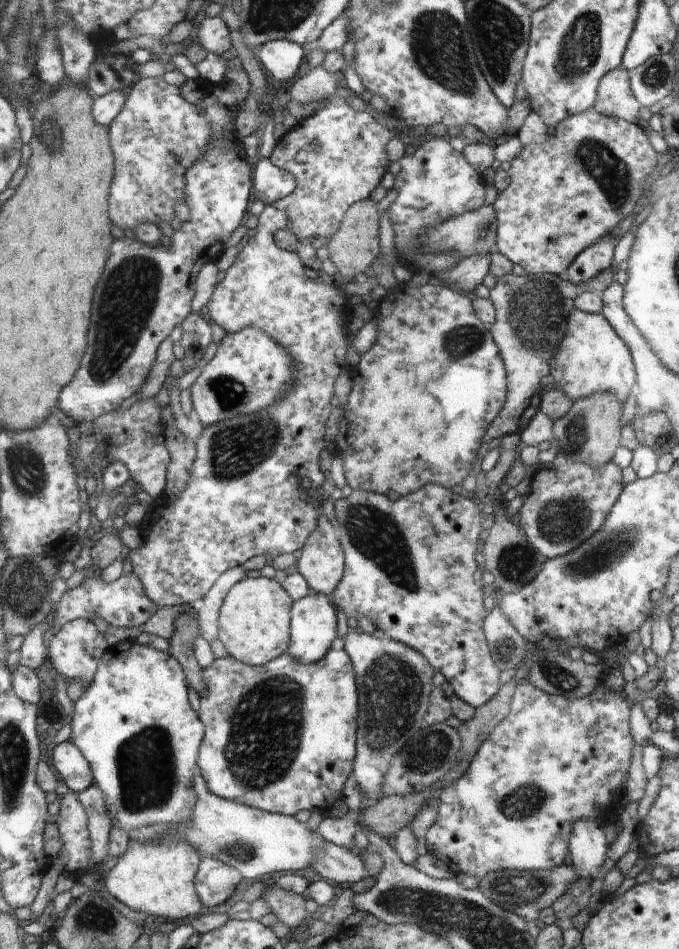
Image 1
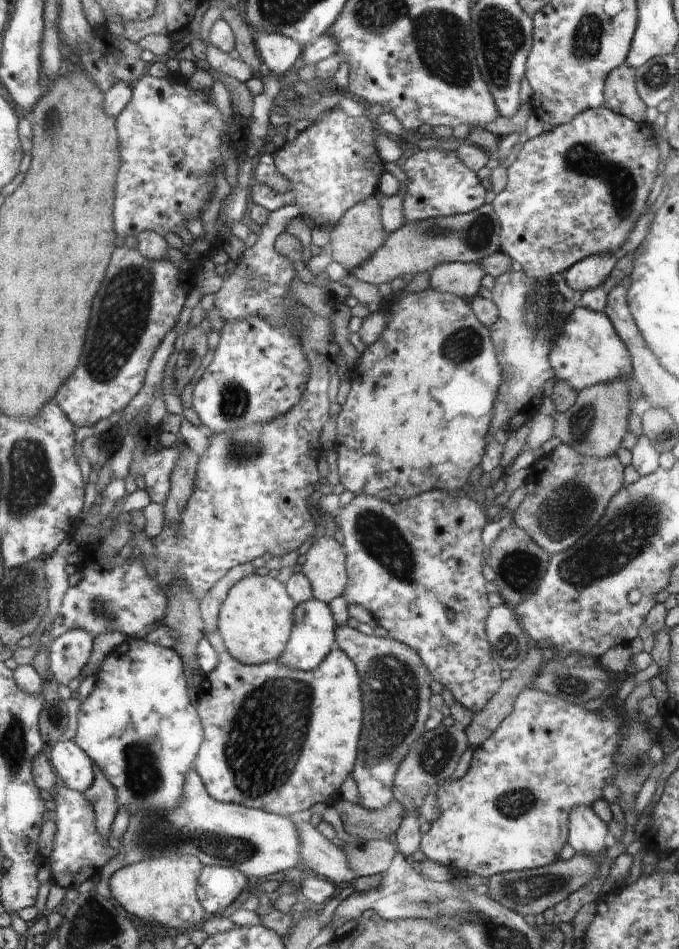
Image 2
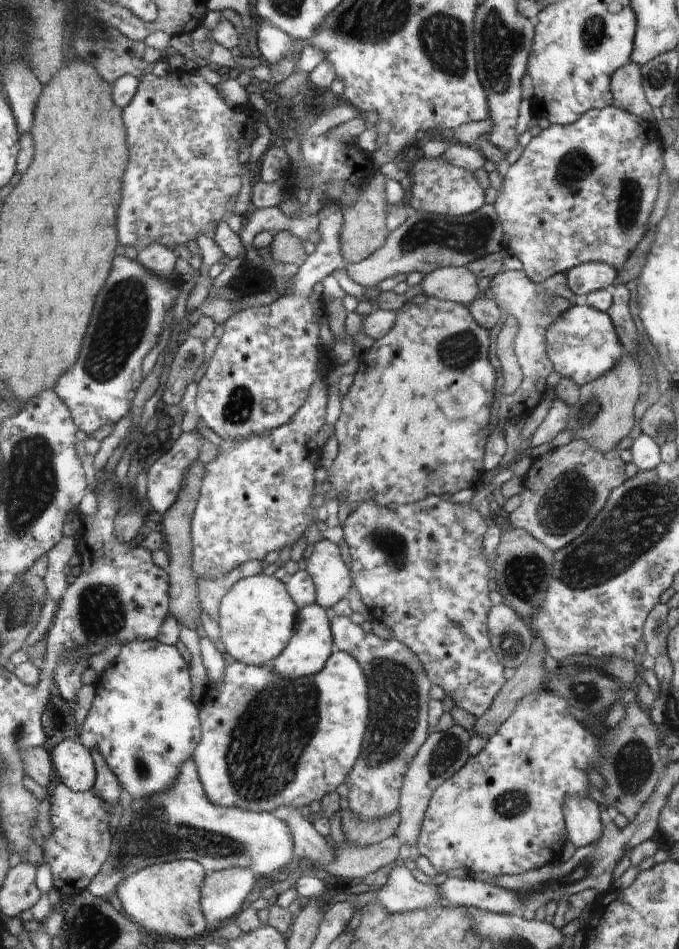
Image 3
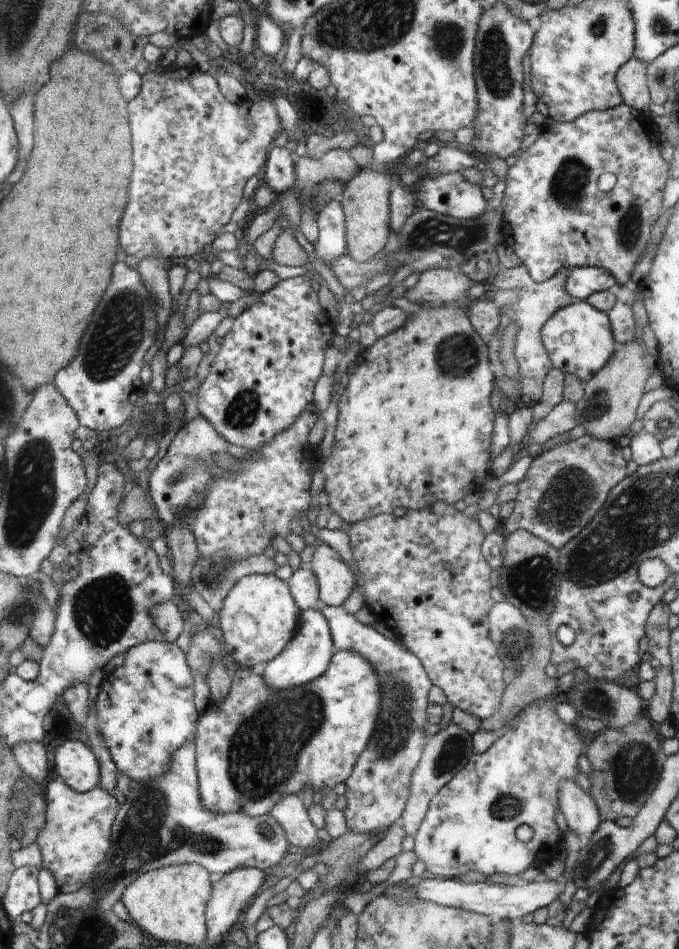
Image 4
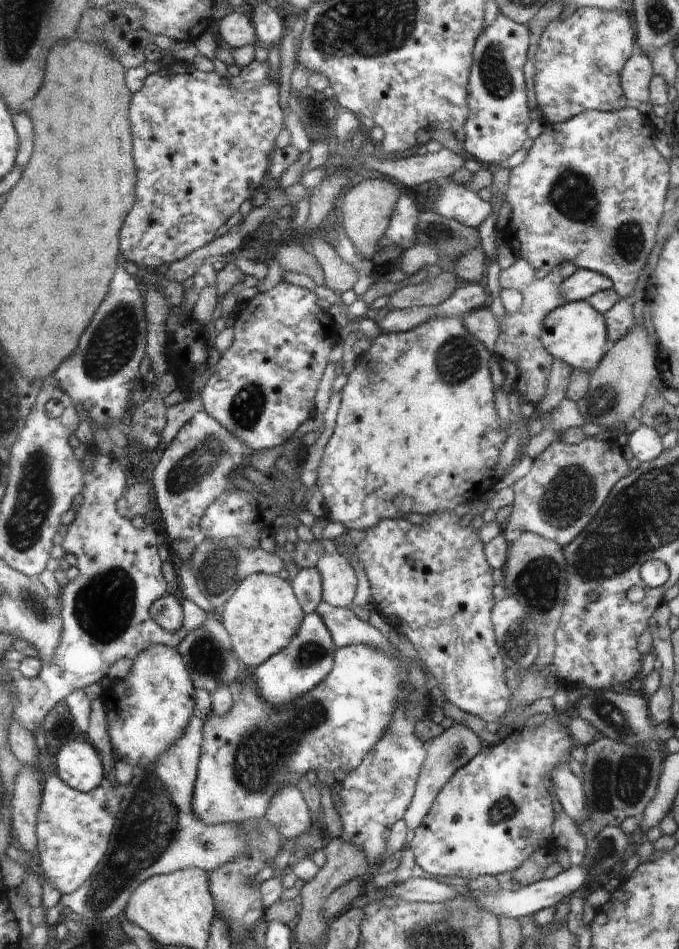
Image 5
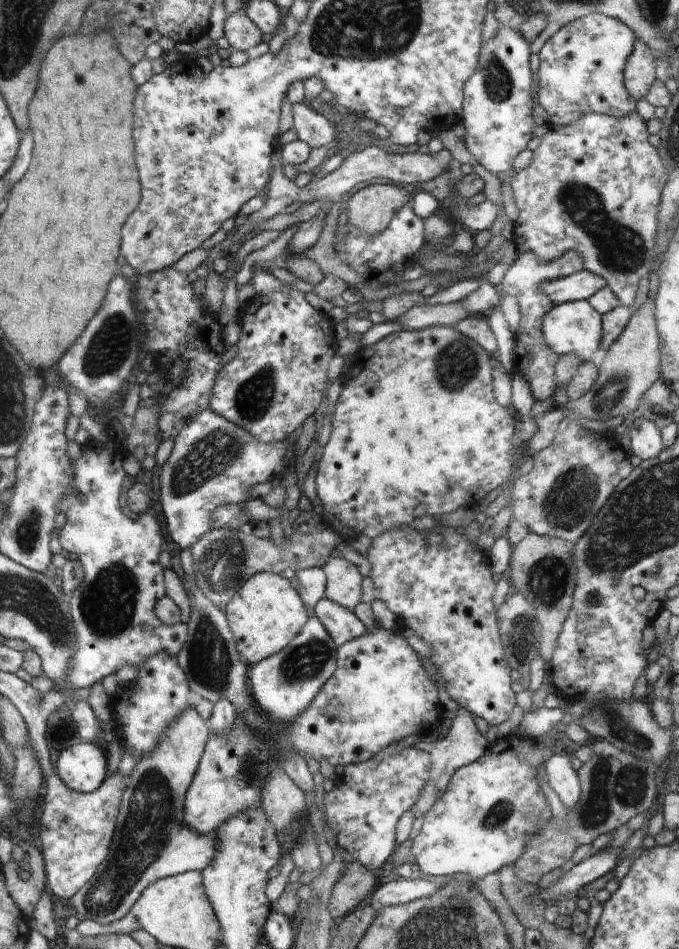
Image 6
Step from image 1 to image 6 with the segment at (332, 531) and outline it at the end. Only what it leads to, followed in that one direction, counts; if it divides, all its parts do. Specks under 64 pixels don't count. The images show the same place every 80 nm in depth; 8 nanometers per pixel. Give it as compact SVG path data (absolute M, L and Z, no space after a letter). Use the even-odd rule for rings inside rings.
M330 557L322 568L327 578L325 596L352 611L363 596L363 576L358 567L344 557Z

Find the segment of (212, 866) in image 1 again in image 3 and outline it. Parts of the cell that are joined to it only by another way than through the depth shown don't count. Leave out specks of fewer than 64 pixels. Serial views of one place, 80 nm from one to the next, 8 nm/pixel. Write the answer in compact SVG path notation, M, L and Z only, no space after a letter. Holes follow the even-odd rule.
M229 868L206 874L202 907L208 931L220 929L242 911L242 904L256 882L257 874L248 869Z

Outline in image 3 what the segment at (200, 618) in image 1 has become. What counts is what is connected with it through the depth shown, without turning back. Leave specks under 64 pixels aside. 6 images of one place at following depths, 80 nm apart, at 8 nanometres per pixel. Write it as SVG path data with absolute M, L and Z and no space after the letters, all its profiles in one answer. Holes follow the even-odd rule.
M252 560L238 566L230 573L220 574L218 578L208 578L204 582L197 580L198 599L202 612L219 623L219 610L222 607L223 598L244 578L261 574L267 565L264 561Z

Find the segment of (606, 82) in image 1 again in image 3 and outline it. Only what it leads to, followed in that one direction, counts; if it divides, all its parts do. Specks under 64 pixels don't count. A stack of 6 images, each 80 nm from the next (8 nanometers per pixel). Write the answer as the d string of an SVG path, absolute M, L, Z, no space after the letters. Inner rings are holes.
M635 63L617 69L611 79L611 92L614 96L614 106L634 114L643 121L651 119L652 107L648 104L642 84L640 84L640 67Z

